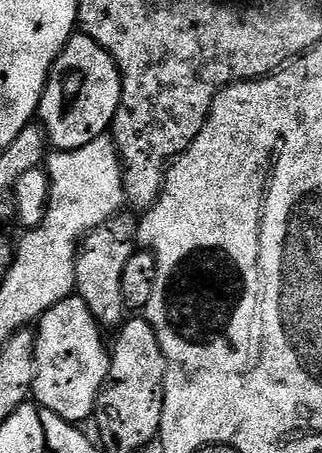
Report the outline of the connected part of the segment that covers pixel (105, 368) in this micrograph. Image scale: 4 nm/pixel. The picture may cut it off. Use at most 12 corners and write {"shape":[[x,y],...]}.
{"shape":[[72,296],[34,331],[34,401],[83,424],[111,370]]}

